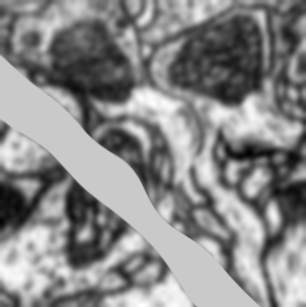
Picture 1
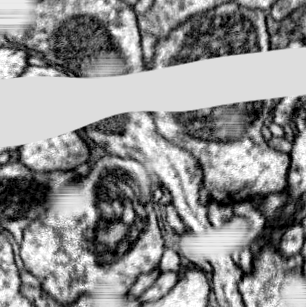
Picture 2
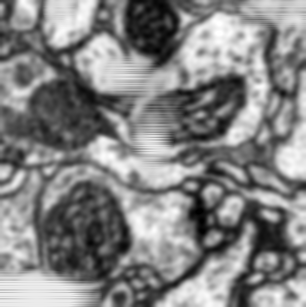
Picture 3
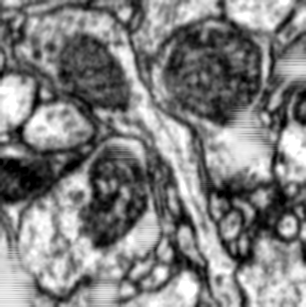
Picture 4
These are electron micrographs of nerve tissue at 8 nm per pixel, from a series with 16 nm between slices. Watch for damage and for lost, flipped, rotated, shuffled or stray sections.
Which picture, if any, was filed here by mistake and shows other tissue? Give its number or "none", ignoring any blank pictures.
none

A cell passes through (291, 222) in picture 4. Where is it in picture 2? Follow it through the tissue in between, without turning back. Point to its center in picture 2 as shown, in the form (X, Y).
(292, 241)

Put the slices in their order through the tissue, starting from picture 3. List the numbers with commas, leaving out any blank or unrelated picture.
3, 1, 2, 4

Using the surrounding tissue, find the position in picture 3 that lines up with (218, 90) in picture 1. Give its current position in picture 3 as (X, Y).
(114, 226)

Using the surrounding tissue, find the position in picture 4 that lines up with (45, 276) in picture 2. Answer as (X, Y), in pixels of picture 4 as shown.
(41, 272)

